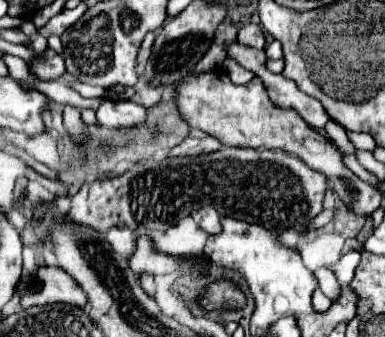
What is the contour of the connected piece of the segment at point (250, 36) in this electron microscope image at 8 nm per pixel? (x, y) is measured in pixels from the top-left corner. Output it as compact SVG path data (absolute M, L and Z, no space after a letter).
M247 24L239 30L237 34L237 40L239 44L245 44L245 46L251 46L251 48L263 48L265 46L265 36L263 36L263 30L261 26L257 24Z

